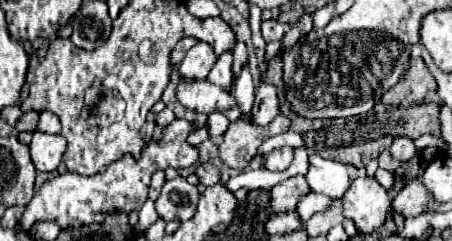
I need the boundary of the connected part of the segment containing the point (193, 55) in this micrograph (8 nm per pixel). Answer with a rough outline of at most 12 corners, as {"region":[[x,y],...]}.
{"region":[[196,42],[180,64],[180,74],[204,80],[216,64],[214,48]]}

